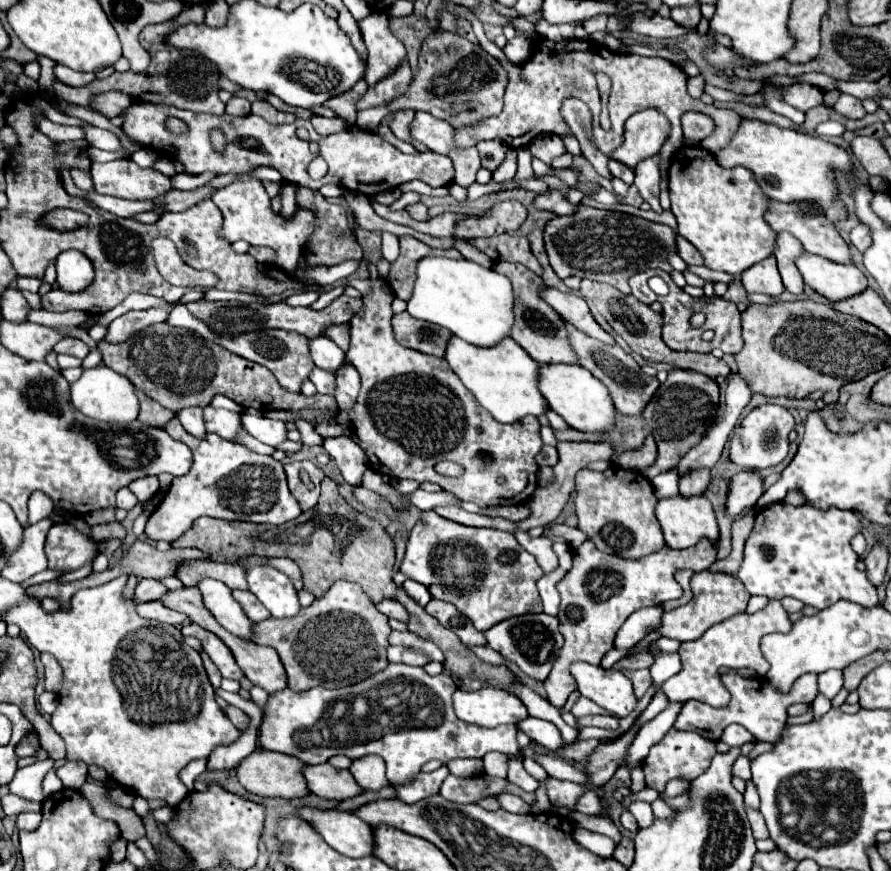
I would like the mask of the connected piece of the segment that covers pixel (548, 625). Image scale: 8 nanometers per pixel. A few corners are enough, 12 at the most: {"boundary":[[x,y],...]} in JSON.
{"boundary":[[522,614],[488,628],[488,646],[544,682],[562,648],[558,620]]}

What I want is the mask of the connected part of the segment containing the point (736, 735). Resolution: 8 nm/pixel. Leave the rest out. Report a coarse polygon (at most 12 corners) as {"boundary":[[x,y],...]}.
{"boundary":[[728,726],[720,740],[730,747],[756,741],[742,726]]}

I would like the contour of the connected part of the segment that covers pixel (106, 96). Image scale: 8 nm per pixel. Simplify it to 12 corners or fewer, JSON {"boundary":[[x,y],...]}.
{"boundary":[[102,92],[90,108],[106,118],[120,116],[136,100],[124,92]]}

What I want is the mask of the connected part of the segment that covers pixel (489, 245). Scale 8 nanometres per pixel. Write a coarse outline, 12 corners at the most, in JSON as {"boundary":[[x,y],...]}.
{"boundary":[[500,234],[470,240],[494,262],[520,262],[536,274],[542,266],[526,238]]}

